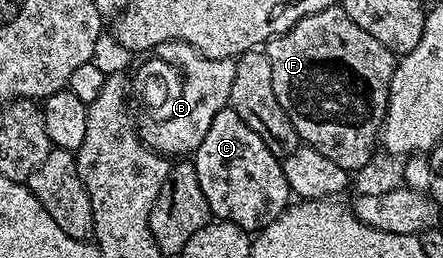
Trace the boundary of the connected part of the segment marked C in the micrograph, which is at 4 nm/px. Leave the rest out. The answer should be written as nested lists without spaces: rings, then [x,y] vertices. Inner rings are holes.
[[[226,106],[215,114],[211,130],[207,130],[203,142],[199,142],[196,152],[192,153],[191,163],[195,166],[195,174],[199,174],[199,187],[207,197],[210,213],[250,234],[256,234],[275,222],[291,203],[281,160],[271,154],[267,142],[263,142],[263,138],[259,138],[259,134],[255,134],[233,108]]]

